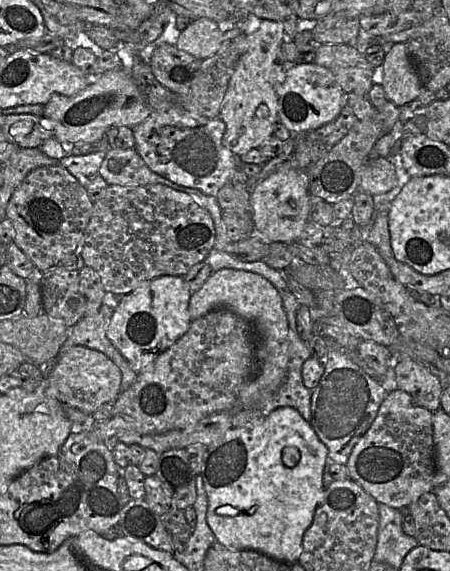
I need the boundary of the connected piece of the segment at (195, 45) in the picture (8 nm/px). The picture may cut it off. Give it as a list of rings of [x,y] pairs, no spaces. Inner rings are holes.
[[[194,19],[185,32],[178,34],[177,46],[192,60],[204,60],[215,53],[224,30],[207,19]]]

